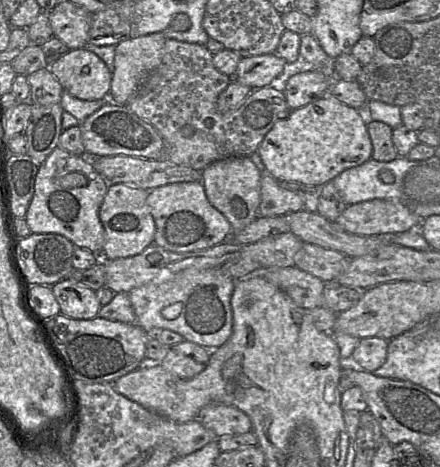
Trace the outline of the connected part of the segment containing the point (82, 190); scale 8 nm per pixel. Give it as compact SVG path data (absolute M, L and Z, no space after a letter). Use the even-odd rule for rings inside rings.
M56 147L39 166L35 177L34 194L24 219L34 234L60 234L69 239L76 247L86 248L95 254L101 254L105 243L105 231L99 219L99 209L109 185L110 183L95 170L91 158L86 155L71 154ZM74 172L83 174L87 179L87 184L81 187L63 187L58 184L60 177Z

